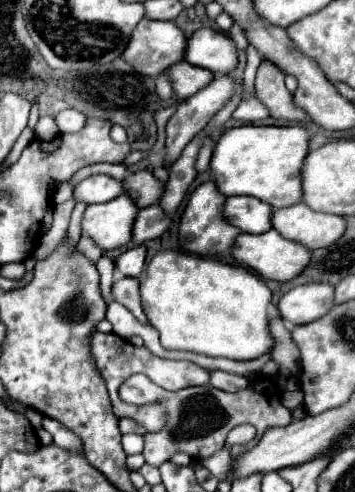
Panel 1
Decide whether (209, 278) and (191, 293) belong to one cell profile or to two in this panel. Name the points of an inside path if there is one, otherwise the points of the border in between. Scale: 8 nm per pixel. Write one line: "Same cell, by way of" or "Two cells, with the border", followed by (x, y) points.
Same cell, by way of (200, 287)

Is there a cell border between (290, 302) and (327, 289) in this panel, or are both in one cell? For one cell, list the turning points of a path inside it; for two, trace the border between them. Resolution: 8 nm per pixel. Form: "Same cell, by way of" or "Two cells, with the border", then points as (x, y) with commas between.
Same cell, by way of (308, 295)

